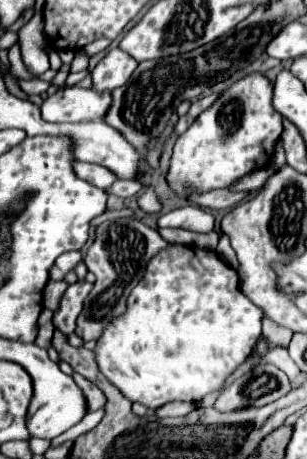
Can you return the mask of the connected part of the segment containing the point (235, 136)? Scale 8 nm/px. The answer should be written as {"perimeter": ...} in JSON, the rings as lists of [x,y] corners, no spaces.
{"perimeter":[[[249,73],[231,83],[219,99],[195,119],[191,129],[179,135],[167,173],[169,187],[183,197],[187,197],[187,187],[195,187],[197,191],[223,189],[249,171],[267,165],[281,133],[283,115],[273,107],[273,81],[263,73]]]}

